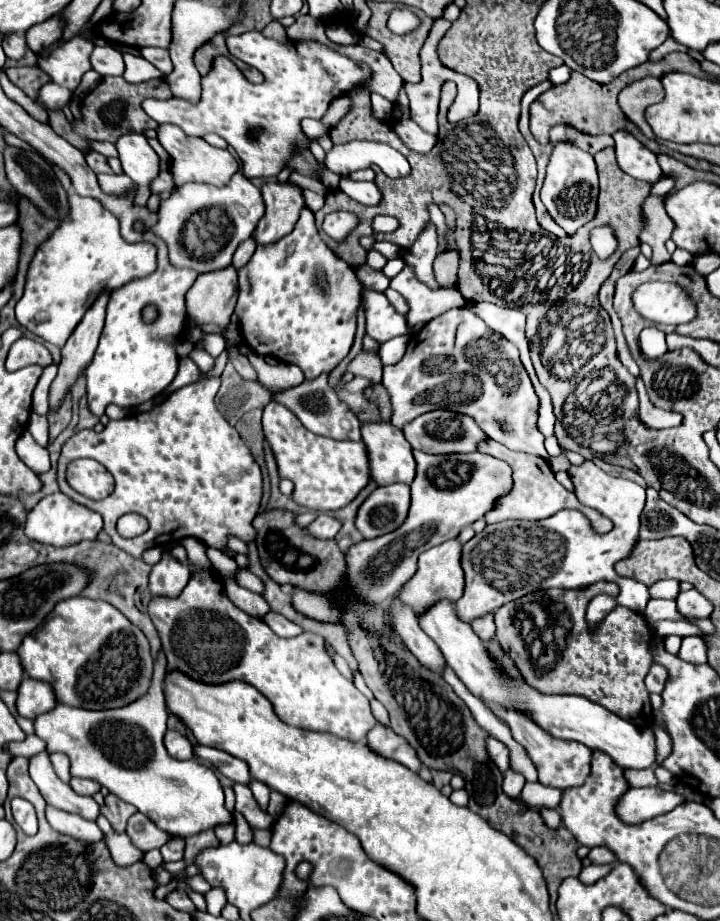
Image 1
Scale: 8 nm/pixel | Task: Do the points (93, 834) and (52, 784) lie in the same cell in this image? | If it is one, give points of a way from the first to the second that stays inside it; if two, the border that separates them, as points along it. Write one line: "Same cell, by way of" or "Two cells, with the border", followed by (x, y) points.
Two cells, with the border (47, 805), (51, 805), (56, 809), (65, 811), (66, 813), (73, 813), (77, 816), (84, 817), (84, 819), (87, 819), (88, 821), (96, 822)

